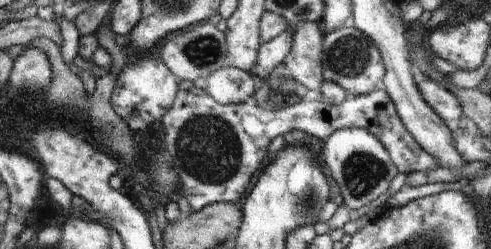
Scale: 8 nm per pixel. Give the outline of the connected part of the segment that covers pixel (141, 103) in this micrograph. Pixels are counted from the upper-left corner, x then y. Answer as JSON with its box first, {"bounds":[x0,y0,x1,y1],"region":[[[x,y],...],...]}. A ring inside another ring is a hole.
{"bounds":[110,55,179,131],"region":[[[149,55],[128,60],[119,73],[115,86],[110,96],[113,110],[127,123],[131,131],[143,130],[149,124],[157,122],[171,108],[177,92],[179,79],[163,64],[159,58],[149,58]]]}

